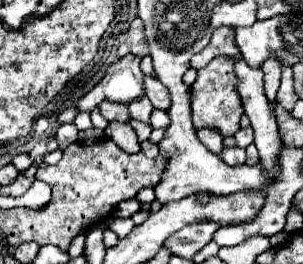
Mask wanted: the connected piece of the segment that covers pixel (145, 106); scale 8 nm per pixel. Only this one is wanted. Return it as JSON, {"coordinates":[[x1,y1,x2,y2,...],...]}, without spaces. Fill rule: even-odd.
{"coordinates":[[147,97,135,101,135,103,129,103,129,111,131,111,131,117,137,119,137,121,143,121,149,125,149,119,151,119,151,113,153,113,153,107,151,107,151,101]]}

